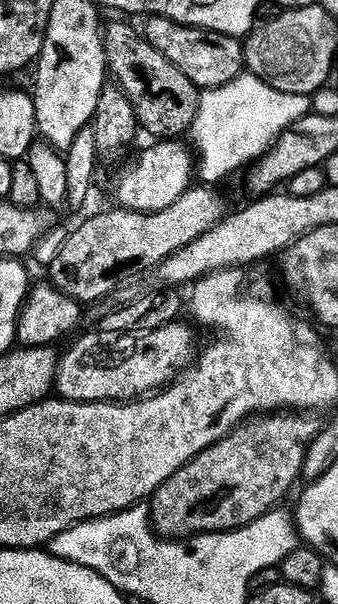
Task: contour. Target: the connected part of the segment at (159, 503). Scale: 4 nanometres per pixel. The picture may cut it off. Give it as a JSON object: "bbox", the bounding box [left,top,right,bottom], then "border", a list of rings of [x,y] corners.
{"bbox":[150,411,322,539],"border":[[[277,411],[271,415],[256,415],[247,423],[239,424],[227,437],[202,451],[186,463],[173,477],[166,479],[162,487],[150,498],[150,520],[155,532],[164,539],[187,539],[202,533],[227,533],[230,529],[242,529],[265,513],[271,513],[276,505],[301,480],[308,446],[322,430],[315,416],[301,415],[296,411]]]}

